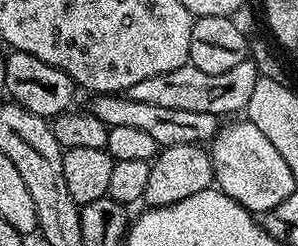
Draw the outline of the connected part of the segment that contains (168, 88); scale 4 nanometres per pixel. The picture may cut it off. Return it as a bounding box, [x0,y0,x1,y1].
[124,59,258,119]

